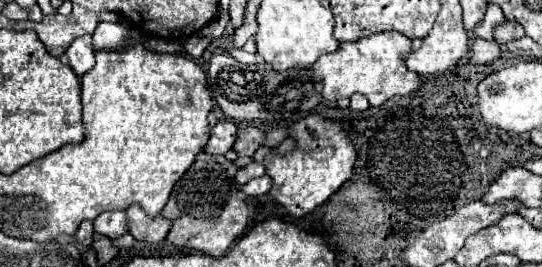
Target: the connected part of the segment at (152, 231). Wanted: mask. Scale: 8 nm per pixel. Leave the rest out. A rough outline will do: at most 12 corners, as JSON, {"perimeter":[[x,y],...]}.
{"perimeter":[[141,206],[127,210],[129,234],[135,240],[159,244],[171,222],[149,216]]}

